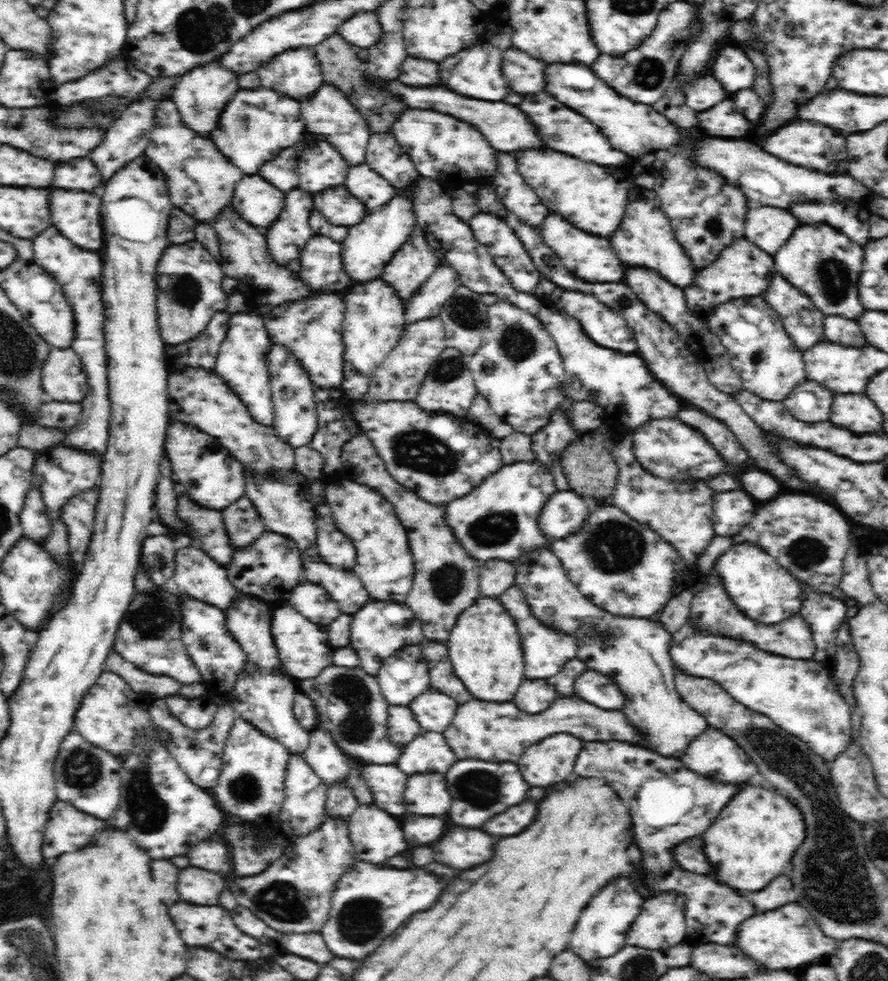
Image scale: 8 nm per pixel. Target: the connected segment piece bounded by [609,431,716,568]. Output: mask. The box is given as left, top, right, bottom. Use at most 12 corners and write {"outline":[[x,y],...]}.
{"outline":[[630,431],[610,448],[609,502],[694,568],[716,536],[714,490],[644,471]]}

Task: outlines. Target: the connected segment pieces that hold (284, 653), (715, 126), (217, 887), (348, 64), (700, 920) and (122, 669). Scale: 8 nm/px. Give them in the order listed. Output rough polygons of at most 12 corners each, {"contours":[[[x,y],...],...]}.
{"contours":[[[292,605],[274,610],[282,670],[296,681],[333,664],[328,634]],[[732,100],[698,114],[710,136],[744,136],[748,120]],[[202,868],[180,872],[178,892],[194,904],[218,904],[226,880]],[[340,35],[314,48],[323,83],[342,91],[370,132],[406,106],[364,84],[365,62]],[[686,870],[649,880],[684,894],[688,934],[732,944],[754,906]],[[115,650],[103,671],[120,675],[151,699],[176,695],[182,683],[152,675]]]}

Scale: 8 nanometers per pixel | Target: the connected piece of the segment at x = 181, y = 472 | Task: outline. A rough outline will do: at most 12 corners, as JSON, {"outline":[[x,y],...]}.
{"outline":[[170,420],[165,454],[194,502],[245,496],[244,465],[218,440]]}

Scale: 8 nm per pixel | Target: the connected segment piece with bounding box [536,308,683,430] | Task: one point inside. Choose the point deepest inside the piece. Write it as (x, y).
(616, 381)

